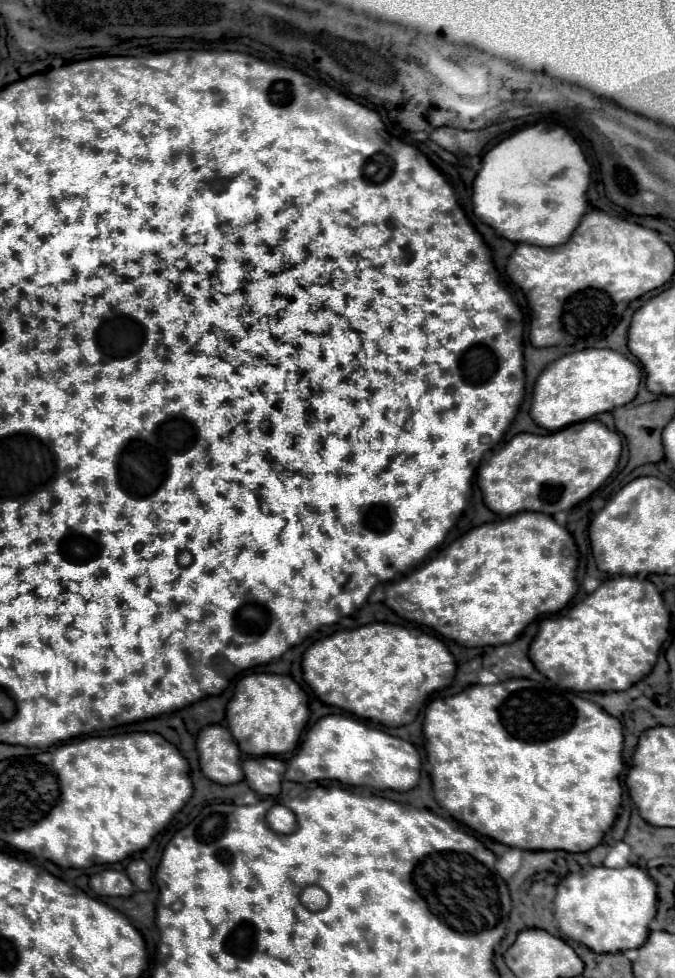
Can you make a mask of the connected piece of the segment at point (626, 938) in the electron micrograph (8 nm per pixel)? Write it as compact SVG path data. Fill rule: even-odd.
M592 867L588 873L570 873L558 883L554 899L554 917L568 939L584 943L594 953L620 953L642 947L648 937L648 925L656 917L658 887L652 877L636 867L622 869Z

